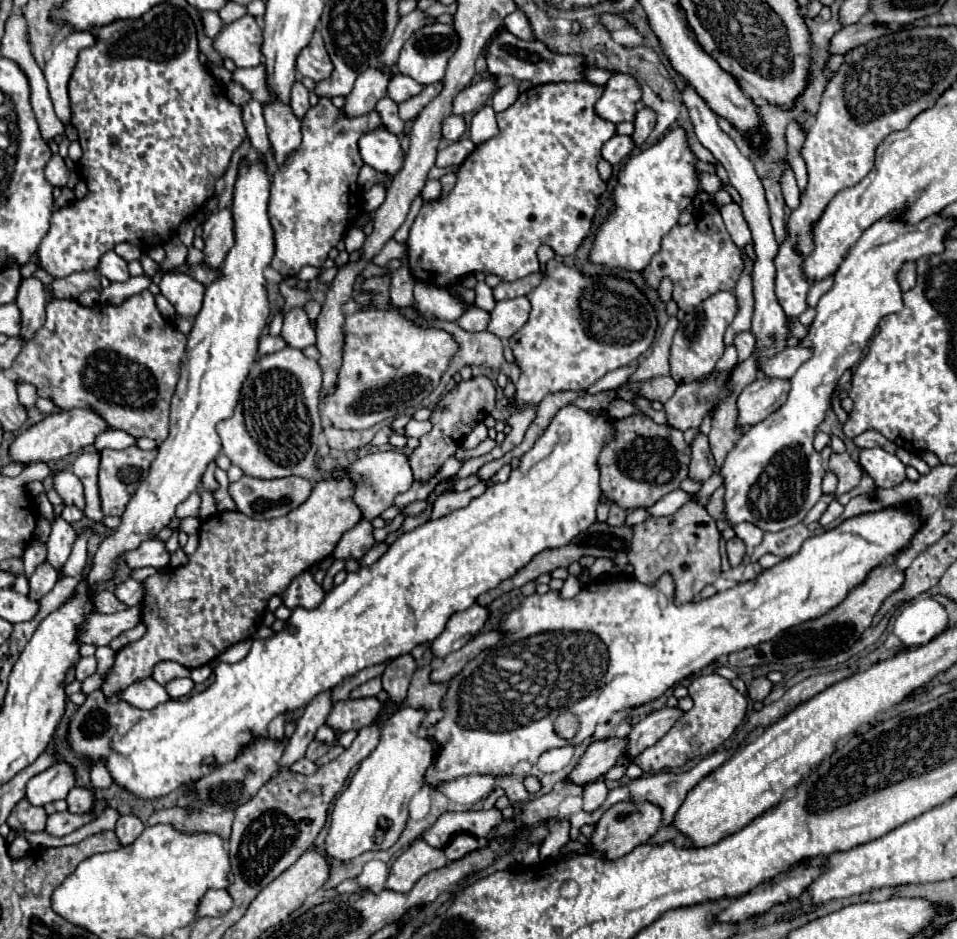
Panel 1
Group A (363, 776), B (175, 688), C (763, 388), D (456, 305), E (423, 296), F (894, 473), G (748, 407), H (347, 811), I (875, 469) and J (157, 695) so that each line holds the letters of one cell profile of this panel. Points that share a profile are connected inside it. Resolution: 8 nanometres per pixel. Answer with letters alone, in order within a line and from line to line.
A H
B
C G
D E
F I
J

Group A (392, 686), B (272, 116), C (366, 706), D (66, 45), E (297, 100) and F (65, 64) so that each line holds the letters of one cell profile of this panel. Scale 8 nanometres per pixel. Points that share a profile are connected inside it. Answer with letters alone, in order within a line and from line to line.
A
B
C
D F
E

